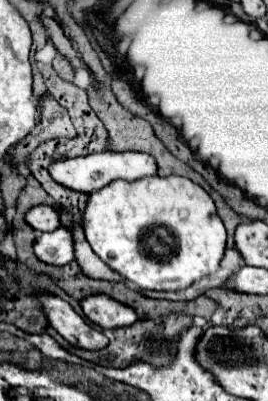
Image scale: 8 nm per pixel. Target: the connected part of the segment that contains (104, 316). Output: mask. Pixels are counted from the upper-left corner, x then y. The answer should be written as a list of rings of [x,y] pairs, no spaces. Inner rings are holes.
[[[91,293],[89,297],[83,297],[81,309],[89,317],[89,321],[93,321],[105,329],[125,327],[125,325],[131,325],[133,321],[137,321],[137,313],[129,305],[109,297],[105,293]]]

